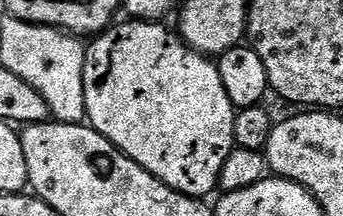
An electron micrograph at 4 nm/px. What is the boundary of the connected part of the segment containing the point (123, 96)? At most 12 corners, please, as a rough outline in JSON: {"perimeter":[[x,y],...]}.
{"perimeter":[[163,22],[84,52],[87,122],[191,199],[238,109]]}

